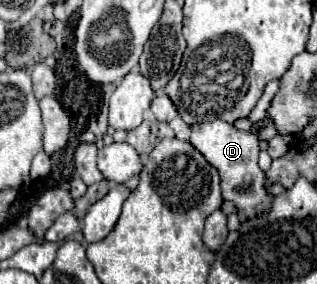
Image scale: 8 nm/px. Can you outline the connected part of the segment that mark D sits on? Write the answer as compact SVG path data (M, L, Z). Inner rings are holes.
M224 120L202 122L190 126L188 142L220 172L222 180L222 198L232 200L240 216L252 218L260 212L268 212L272 198L266 194L264 186L264 172L258 166L258 152L260 152L260 130L264 128L266 120L258 120L252 124L250 130L238 130L234 124Z

